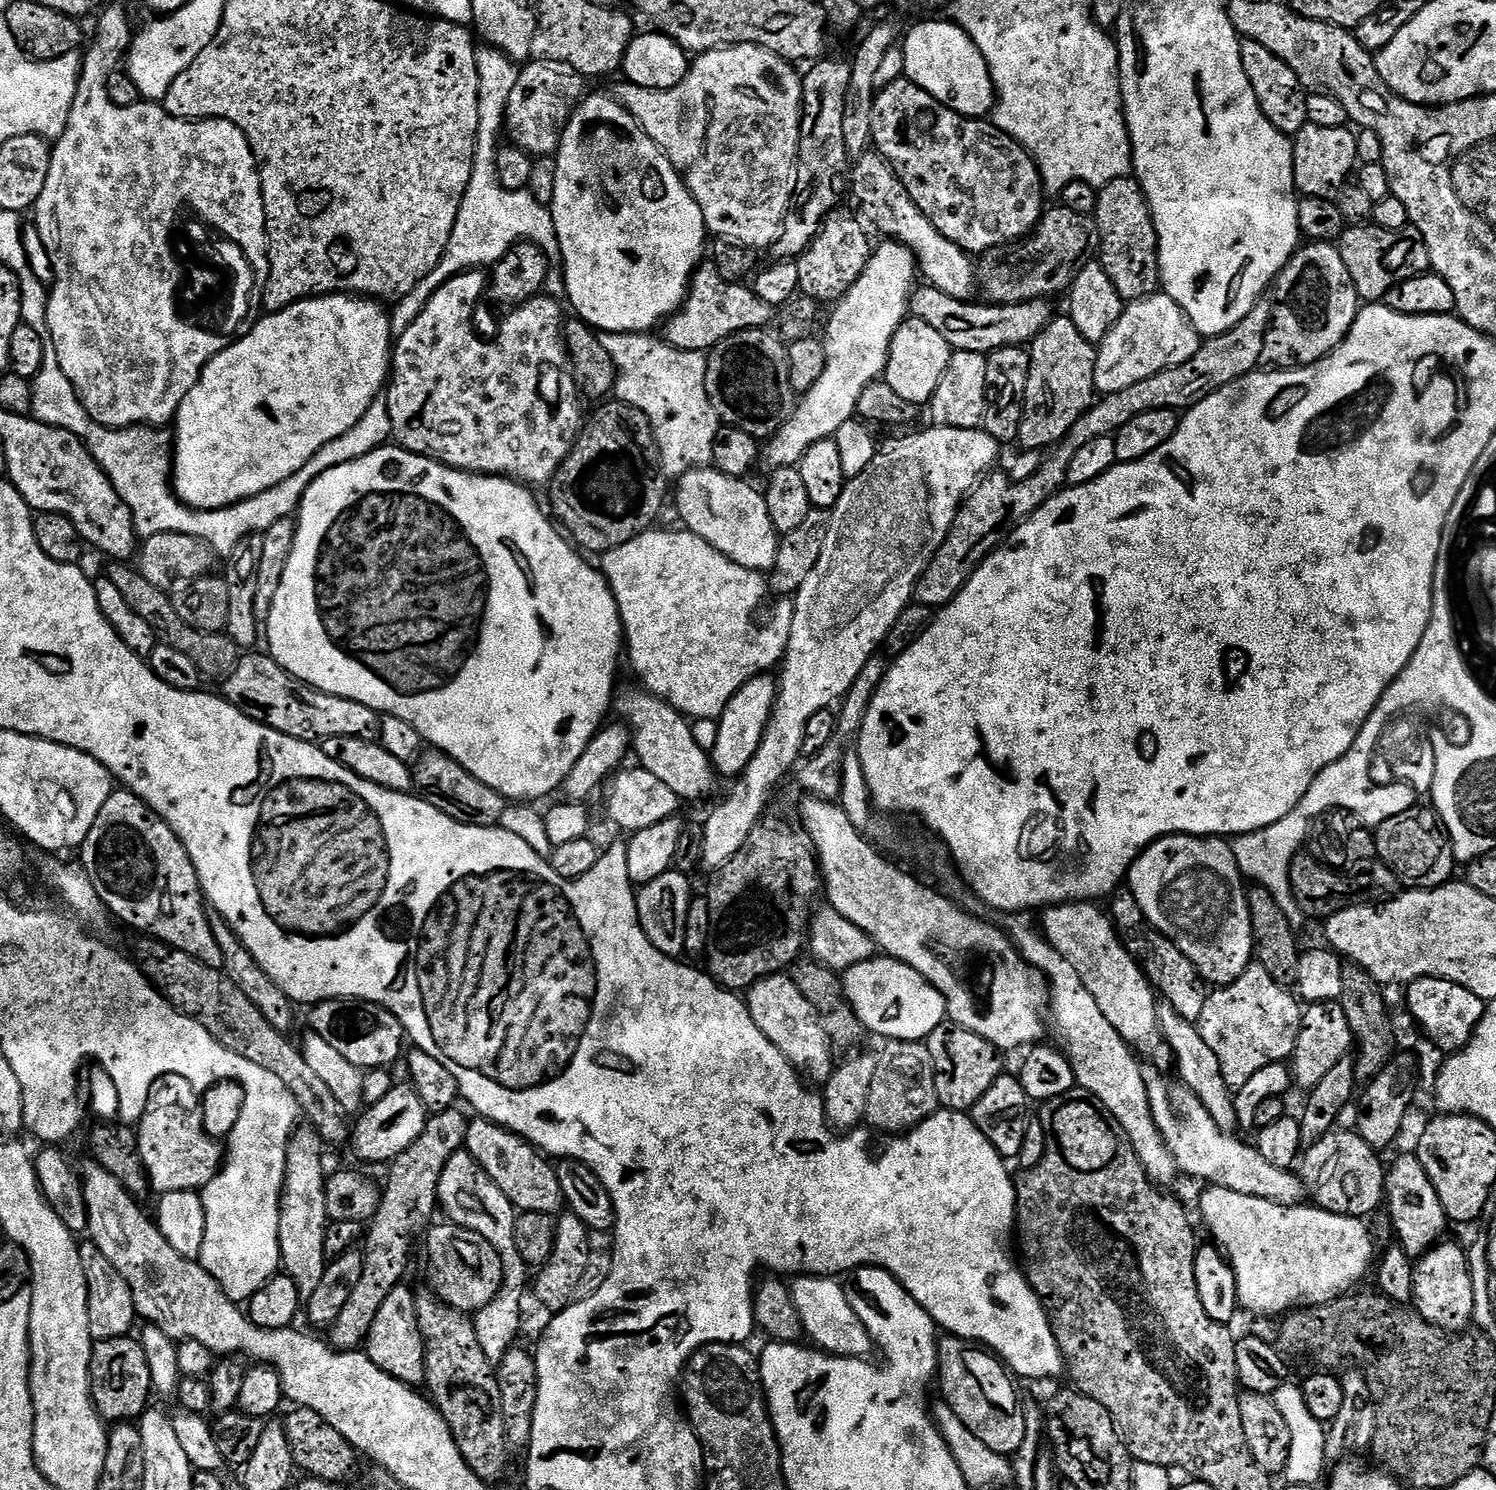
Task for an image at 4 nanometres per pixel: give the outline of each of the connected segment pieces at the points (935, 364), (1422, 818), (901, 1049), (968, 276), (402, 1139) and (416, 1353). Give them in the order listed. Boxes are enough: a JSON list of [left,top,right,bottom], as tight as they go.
[[882,318,953,406],[1375,806,1458,890],[864,1040,940,1134],[850,150,978,301],[350,1086,429,1165],[366,1286,425,1386]]

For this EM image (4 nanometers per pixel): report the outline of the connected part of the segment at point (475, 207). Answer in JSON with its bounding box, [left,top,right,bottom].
[430,46,556,285]

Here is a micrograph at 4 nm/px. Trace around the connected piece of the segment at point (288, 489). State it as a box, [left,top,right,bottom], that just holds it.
[31,370,392,558]

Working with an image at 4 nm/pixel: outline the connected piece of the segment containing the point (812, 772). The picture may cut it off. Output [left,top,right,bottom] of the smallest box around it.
[799,654,886,802]

